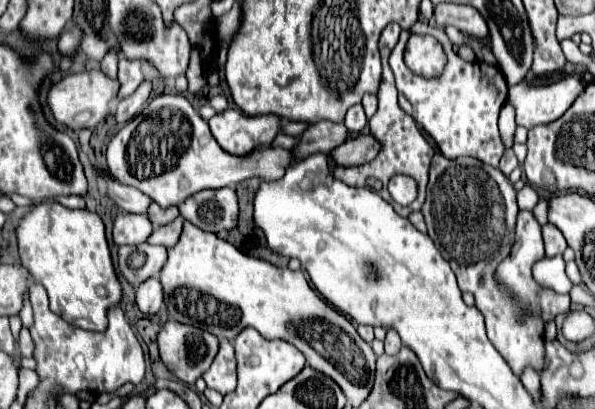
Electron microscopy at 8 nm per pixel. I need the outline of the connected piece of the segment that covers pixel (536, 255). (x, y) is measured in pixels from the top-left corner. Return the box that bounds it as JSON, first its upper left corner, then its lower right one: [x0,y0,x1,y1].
[496,211,570,321]

